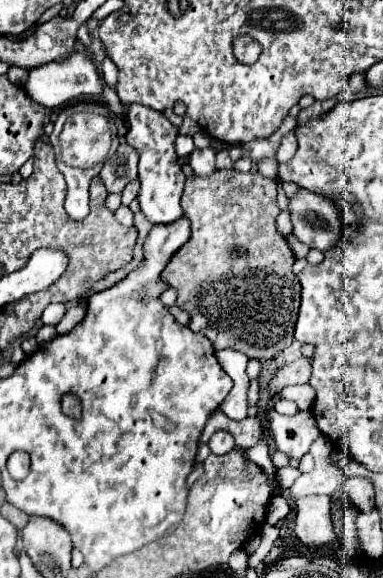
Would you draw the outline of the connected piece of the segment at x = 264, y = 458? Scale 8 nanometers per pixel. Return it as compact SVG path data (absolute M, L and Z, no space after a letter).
M262 438L262 440L258 442L258 446L248 448L244 454L246 454L248 460L256 462L256 464L268 474L268 484L270 484L272 492L274 492L274 494L280 494L282 488L280 488L278 482L276 482L276 468L274 468L274 464L272 464L270 458L268 458L268 444L266 444L266 438Z

